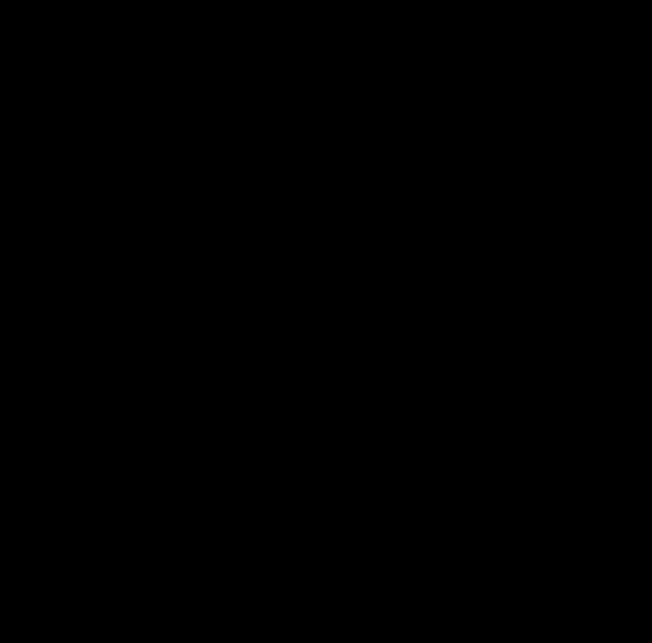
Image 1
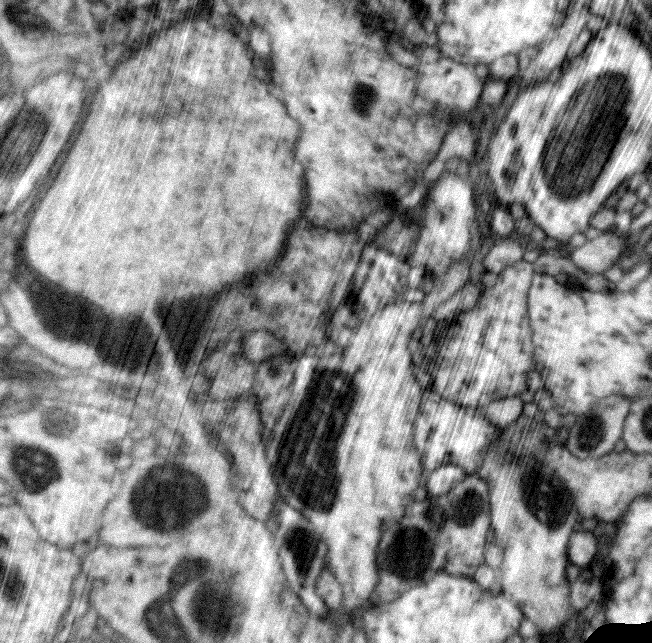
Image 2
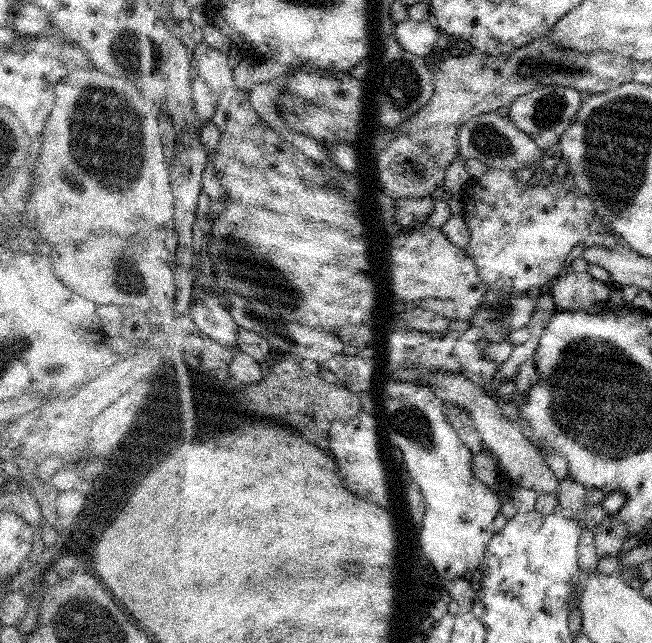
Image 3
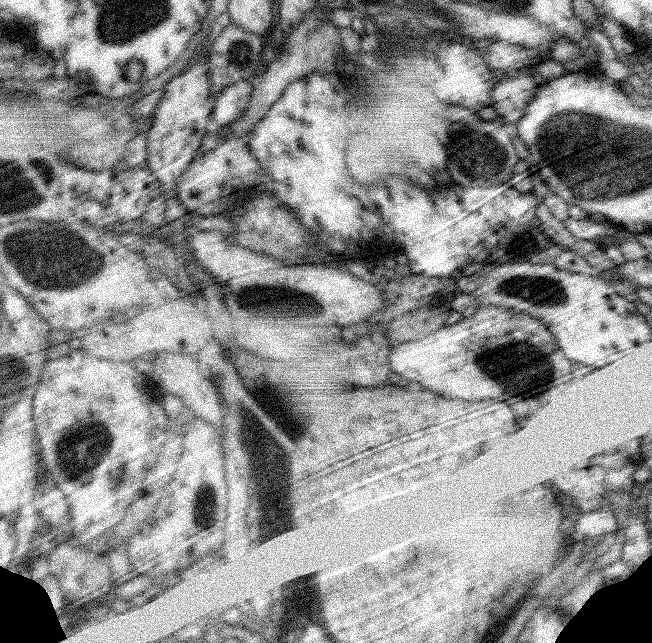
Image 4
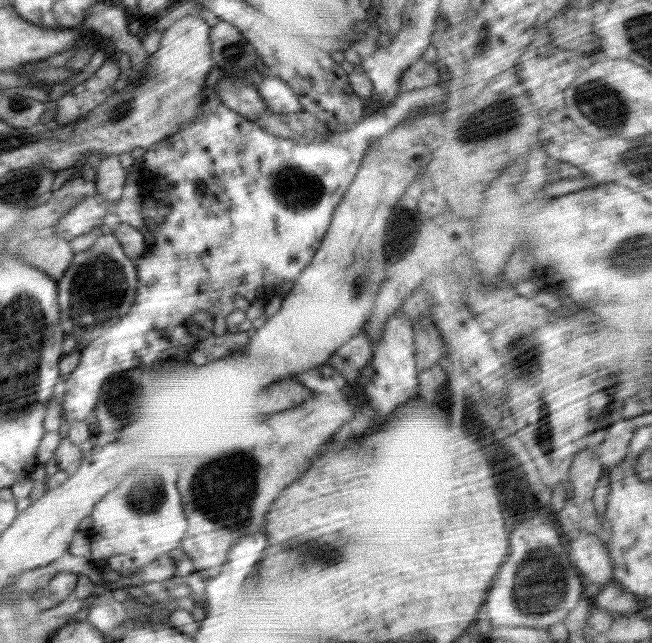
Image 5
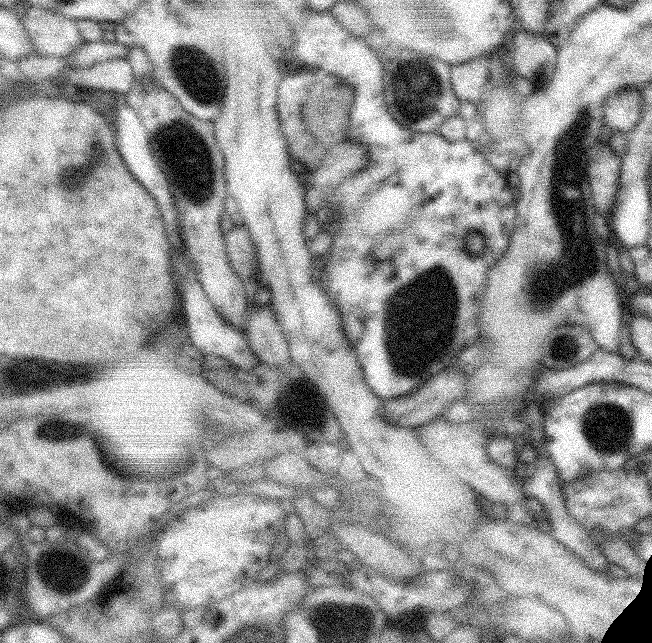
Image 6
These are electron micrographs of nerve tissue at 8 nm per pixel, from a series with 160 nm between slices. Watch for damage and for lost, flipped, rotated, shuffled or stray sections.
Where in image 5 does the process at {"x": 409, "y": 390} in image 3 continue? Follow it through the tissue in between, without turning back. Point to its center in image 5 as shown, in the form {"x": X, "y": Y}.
{"x": 140, "y": 518}

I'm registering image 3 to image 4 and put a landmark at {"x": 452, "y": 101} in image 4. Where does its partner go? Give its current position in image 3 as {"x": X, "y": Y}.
{"x": 508, "y": 263}

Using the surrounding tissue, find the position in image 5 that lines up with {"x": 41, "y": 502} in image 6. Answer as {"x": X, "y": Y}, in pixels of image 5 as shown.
{"x": 608, "y": 425}

